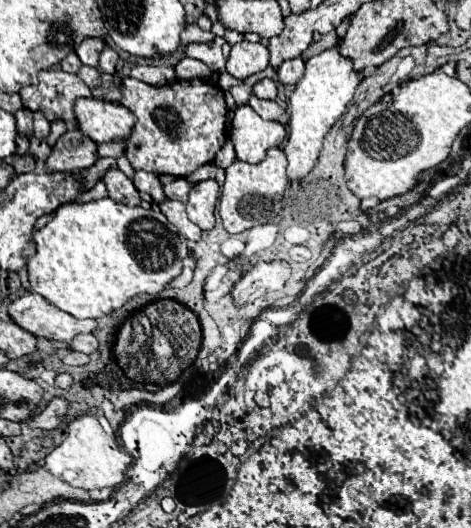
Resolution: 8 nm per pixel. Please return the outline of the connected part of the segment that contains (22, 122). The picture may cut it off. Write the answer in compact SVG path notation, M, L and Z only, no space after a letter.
M20 108L16 114L16 122L18 122L18 132L20 134L32 134L32 112L26 108Z

